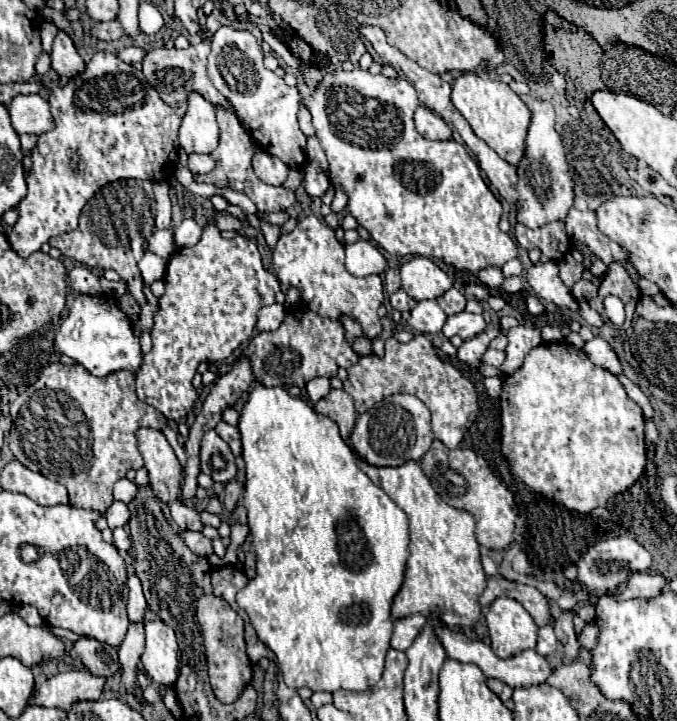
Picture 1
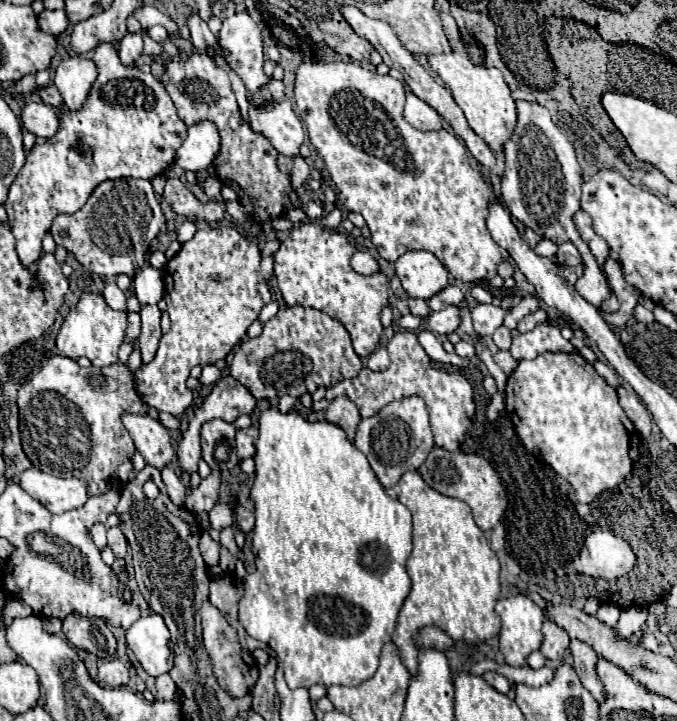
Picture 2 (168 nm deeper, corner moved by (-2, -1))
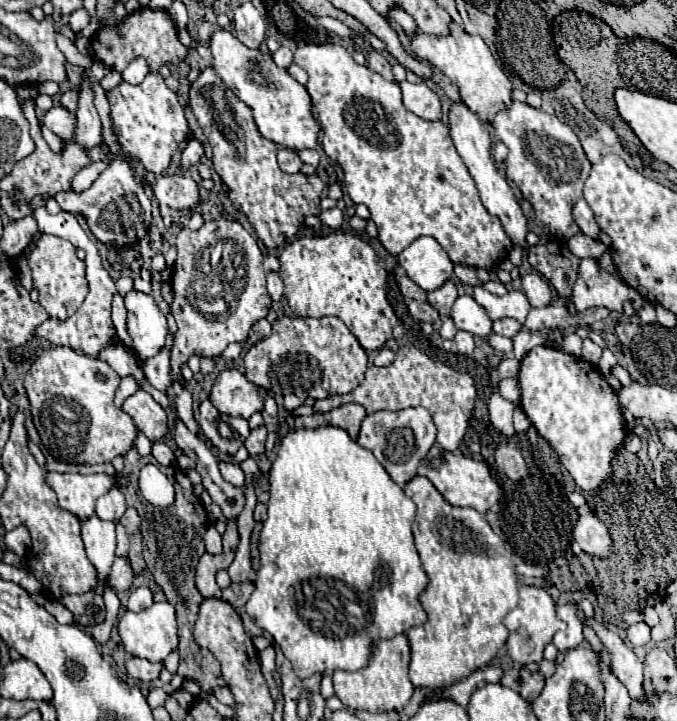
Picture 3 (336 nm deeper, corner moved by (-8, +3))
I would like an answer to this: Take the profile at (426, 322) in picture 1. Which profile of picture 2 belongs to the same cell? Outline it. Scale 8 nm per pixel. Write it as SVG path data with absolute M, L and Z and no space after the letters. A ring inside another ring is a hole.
M446 307L442 311L432 311L428 315L428 327L430 331L434 333L440 333L440 335L450 335L458 329L460 325L460 317L458 317L458 307Z

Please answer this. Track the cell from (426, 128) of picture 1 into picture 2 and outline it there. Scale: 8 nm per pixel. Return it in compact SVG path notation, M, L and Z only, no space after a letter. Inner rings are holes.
M408 91L406 107L404 107L404 119L420 129L420 131L440 131L442 129L442 119L440 115L422 99L418 99L414 93Z

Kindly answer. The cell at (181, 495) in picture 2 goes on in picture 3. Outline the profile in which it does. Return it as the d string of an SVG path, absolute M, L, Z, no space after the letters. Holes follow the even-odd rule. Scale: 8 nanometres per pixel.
M156 441L156 443L152 443L152 455L156 457L156 461L158 461L160 465L176 463L176 457L174 457L172 449L170 449L164 441Z

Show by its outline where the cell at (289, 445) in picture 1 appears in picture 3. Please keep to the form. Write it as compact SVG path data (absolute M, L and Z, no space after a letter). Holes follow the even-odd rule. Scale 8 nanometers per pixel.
M318 427L318 429L290 431L290 433L282 439L282 445L280 445L280 449L278 449L278 457L276 457L276 461L274 461L272 467L270 467L270 477L268 477L268 481L270 481L268 519L264 521L264 527L262 527L262 533L260 533L260 545L258 545L262 567L258 569L256 589L254 589L254 593L250 595L250 599L248 599L248 603L246 603L246 611L256 619L256 625L258 625L258 627L266 629L266 631L274 637L276 645L280 645L282 653L290 659L290 663L292 663L292 667L294 667L294 671L296 671L296 675L298 675L300 679L306 679L306 677L310 677L310 675L314 675L314 673L332 673L332 671L336 671L336 669L356 671L358 667L364 667L364 663L366 663L366 659L368 659L368 653L370 653L370 641L374 641L374 639L390 639L390 637L394 637L394 635L398 635L398 633L406 633L408 629L418 627L418 625L424 625L424 623L428 621L428 615L426 615L426 611L424 611L424 607L422 607L422 603L420 603L420 593L426 589L426 585L428 585L428 577L426 577L426 573L424 573L424 569L422 569L422 563L420 563L418 551L416 551L416 547L414 547L412 529L410 529L410 525L412 525L412 521L414 521L414 515L416 515L416 505L414 505L414 501L404 493L404 489L398 487L398 485L388 477L386 469L378 463L378 459L376 459L368 449L364 449L364 447L360 447L356 441L352 441L350 435L346 435L346 431L342 431L340 427Z

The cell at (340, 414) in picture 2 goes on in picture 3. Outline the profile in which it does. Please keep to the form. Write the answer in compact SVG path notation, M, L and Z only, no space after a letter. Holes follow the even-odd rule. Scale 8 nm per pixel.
M348 403L348 405L342 405L334 411L330 411L330 419L328 419L328 425L334 425L334 427L340 427L344 431L348 431L348 435L352 439L358 439L358 431L360 431L360 423L362 419L366 417L366 411L362 405L356 405L356 403Z

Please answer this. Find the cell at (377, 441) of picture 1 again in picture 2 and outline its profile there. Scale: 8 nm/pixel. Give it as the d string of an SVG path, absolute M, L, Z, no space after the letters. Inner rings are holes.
M418 395L402 397L398 401L388 403L374 417L362 419L354 437L354 445L366 455L372 471L386 489L396 485L406 471L418 469L434 447L434 435L430 429L428 407L424 399Z

